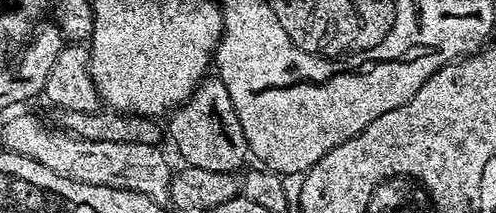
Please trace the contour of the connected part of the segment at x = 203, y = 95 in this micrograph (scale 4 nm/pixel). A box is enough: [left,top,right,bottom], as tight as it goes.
[167,77,250,174]

